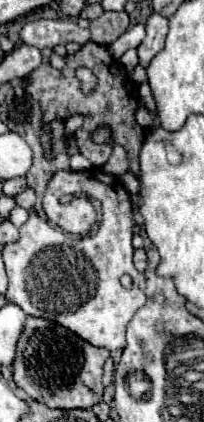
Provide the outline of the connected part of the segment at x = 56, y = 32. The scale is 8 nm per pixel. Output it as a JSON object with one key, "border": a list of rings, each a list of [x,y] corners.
{"border":[[[72,18],[32,20],[20,30],[20,38],[24,44],[43,50],[45,47],[68,44],[68,42],[86,44],[86,42],[90,42],[90,30],[80,28],[76,24],[76,20],[72,20]]]}

